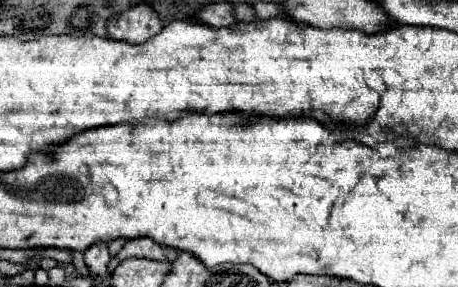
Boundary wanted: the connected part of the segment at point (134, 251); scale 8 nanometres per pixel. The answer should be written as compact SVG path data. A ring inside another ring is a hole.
M137 238L137 240L127 240L121 252L117 254L119 260L127 258L149 258L149 260L165 260L165 252L161 246L157 246L149 238Z

